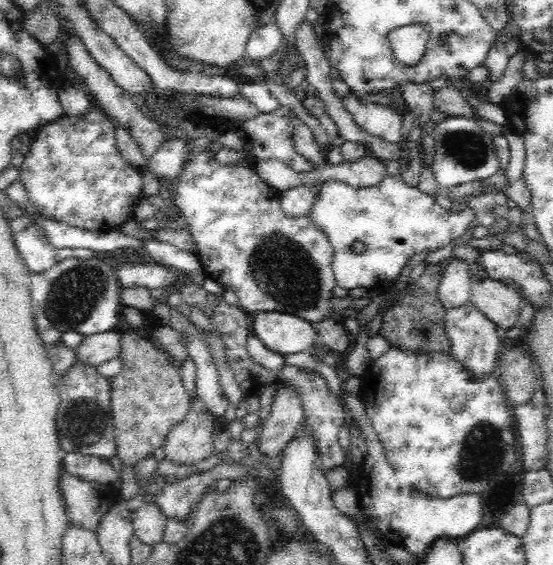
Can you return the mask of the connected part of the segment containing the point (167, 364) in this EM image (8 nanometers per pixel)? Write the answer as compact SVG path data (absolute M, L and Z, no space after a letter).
M129 331L121 335L121 371L109 379L111 387L111 417L115 425L117 457L129 465L139 465L155 449L163 445L163 439L175 425L179 425L191 409L193 399L189 397L179 365L149 337L139 331Z

